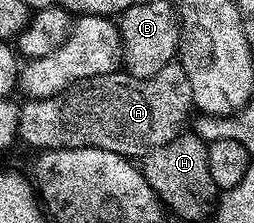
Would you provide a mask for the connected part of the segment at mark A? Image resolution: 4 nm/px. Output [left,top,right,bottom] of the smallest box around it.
[17,62,194,158]

